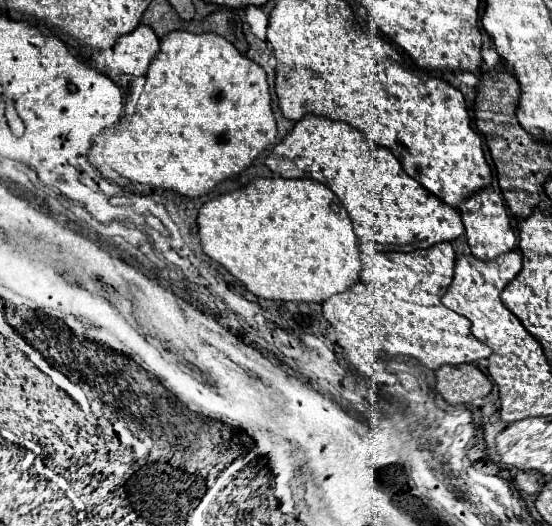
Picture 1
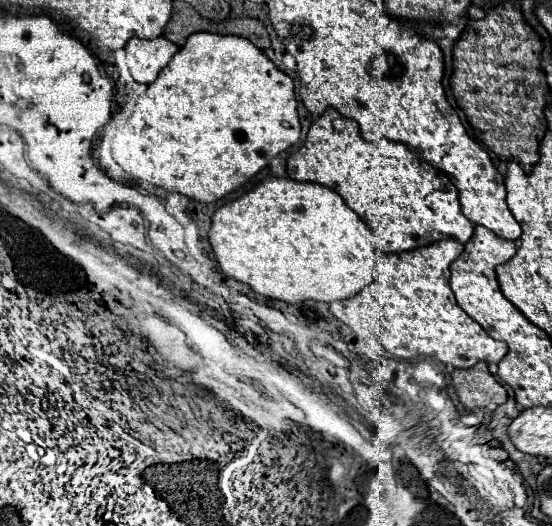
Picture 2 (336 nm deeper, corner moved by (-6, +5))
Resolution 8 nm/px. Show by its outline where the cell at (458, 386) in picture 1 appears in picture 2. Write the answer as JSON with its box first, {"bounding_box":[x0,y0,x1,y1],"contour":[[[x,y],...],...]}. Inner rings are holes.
{"bounding_box":[452,363,506,411],"contour":[[[476,363],[470,369],[454,369],[452,385],[460,403],[472,411],[488,405],[502,405],[506,401],[506,389],[494,379],[486,363]]]}

